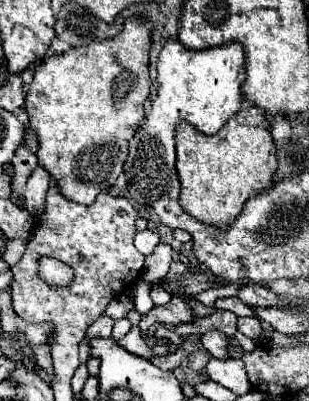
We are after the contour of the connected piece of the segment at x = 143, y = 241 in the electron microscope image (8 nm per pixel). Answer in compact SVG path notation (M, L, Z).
M142 231L142 233L136 233L136 239L134 239L134 245L136 245L136 249L142 253L142 255L152 255L154 253L154 249L156 249L156 245L160 243L160 237L158 237L158 233L154 233L154 231Z

